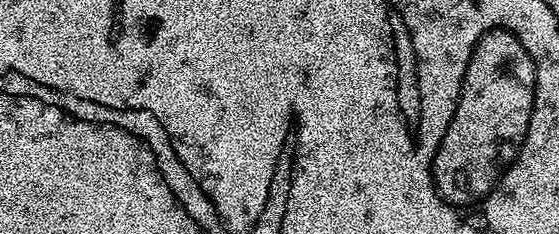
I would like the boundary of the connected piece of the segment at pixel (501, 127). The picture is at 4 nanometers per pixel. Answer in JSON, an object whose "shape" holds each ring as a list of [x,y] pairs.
{"shape":[[[494,28],[491,32],[483,32],[482,37],[478,39],[476,46],[470,52],[470,61],[464,74],[458,108],[452,114],[452,122],[447,126],[444,138],[434,155],[432,165],[434,188],[446,203],[470,206],[481,201],[494,189],[504,169],[513,164],[514,157],[517,156],[519,148],[526,140],[535,95],[534,63],[524,50],[522,43],[505,28]]]}

